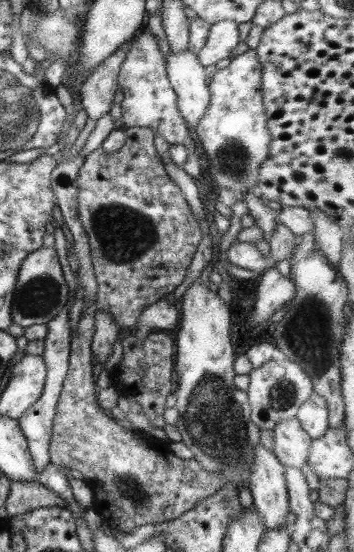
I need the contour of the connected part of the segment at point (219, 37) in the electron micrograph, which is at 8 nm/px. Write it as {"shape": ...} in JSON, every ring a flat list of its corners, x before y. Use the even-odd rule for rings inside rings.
{"shape":[[220,21,211,25,206,43,200,48,196,57,202,68,215,65,222,59,230,58,230,53,240,43,234,21]]}

